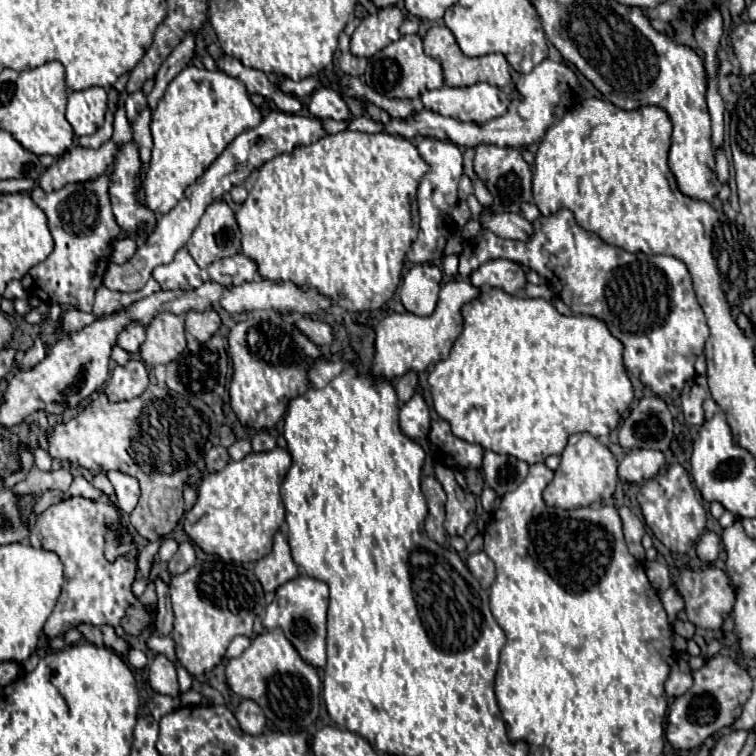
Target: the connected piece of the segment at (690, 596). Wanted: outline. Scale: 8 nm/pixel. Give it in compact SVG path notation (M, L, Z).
M709 566L701 572L695 570L681 570L681 574L675 578L675 588L685 600L685 612L689 622L693 622L699 628L707 630L719 630L723 626L725 616L731 614L733 602L735 602L735 590L731 588L731 580L727 574L715 566Z

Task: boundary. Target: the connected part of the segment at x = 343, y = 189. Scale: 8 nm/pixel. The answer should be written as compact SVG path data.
M345 130L339 134L329 134L311 146L295 148L289 154L279 154L259 168L255 182L251 184L247 202L243 202L239 206L239 210L235 212L237 224L241 226L241 252L257 264L257 274L261 278L269 278L273 282L287 280L287 282L293 282L295 286L301 286L303 290L315 290L317 294L327 296L333 306L345 308L347 312L379 310L395 294L399 280L401 280L405 254L407 254L409 246L413 244L413 240L417 238L417 228L411 228L411 224L413 224L413 220L411 220L411 198L417 194L419 180L427 174L427 170L429 170L427 162L419 156L417 148L409 140L405 140L403 136L393 136L393 134L385 134L385 132L365 134L365 132Z

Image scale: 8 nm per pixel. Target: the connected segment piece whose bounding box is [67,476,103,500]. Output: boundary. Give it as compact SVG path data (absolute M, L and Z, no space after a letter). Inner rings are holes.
M77 476L67 490L67 496L83 496L83 498L89 498L89 500L99 500L103 496L103 492L93 488L83 476Z

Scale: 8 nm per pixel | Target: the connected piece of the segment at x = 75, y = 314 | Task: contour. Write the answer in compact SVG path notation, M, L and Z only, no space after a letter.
M67 310L63 316L63 330L75 332L75 330L81 330L81 328L93 324L95 320L103 320L103 318L107 318L107 316L95 316L95 314L87 314L81 310Z

